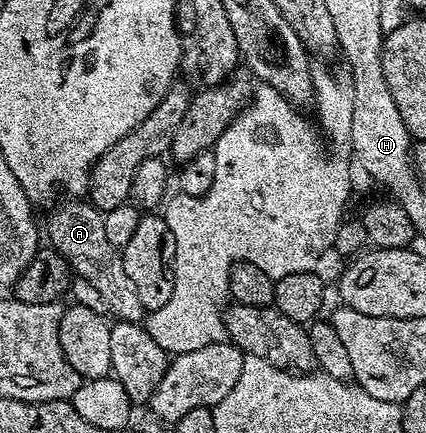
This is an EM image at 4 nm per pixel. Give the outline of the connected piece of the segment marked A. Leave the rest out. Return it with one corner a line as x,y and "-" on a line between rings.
67,198
51,212
45,224
45,236
50,247
60,252
71,267
72,273
79,276
103,299
102,307
112,317
120,320
142,321
145,310
141,306
141,298
137,298
137,290
133,287
129,274
125,274
123,257
120,249
109,246
109,237
105,234
103,213
94,204
83,198

